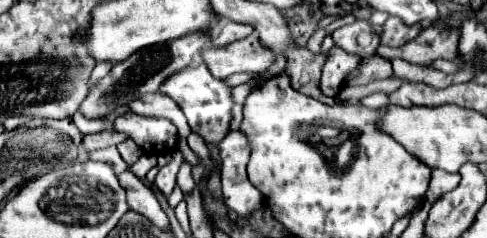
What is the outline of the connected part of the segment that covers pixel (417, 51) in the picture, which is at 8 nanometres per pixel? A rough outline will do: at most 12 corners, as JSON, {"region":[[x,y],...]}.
{"region":[[432,23],[416,39],[376,51],[382,59],[428,65],[458,57],[458,29]]}

